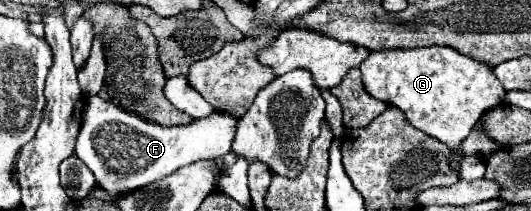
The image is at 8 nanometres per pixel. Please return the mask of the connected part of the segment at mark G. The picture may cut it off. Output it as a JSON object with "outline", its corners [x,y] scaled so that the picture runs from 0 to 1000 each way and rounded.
{"outline":[[[844,218],[697,246],[678,303],[678,341],[697,455],[753,512],[776,597],[832,664],[851,711],[885,635],[911,521],[945,493],[953,445],[923,313]]]}

